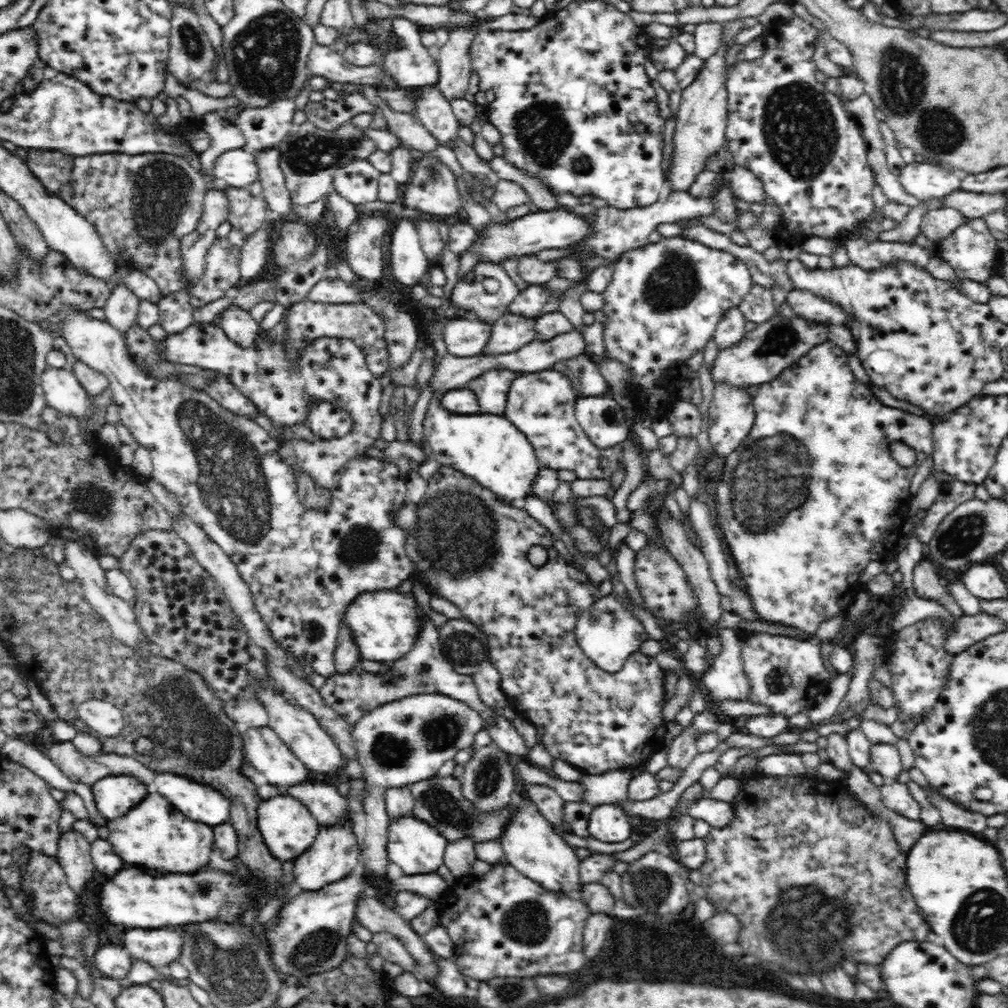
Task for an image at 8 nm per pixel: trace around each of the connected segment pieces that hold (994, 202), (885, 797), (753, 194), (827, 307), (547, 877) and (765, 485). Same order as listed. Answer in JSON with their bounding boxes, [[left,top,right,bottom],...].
[[939,189,1004,220],[879,781,920,820],[726,166,768,204],[785,289,846,325],[501,801,584,898],[714,339,934,635]]

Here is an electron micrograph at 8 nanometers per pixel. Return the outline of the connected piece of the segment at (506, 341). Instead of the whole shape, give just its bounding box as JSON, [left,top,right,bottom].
[483,312,538,352]

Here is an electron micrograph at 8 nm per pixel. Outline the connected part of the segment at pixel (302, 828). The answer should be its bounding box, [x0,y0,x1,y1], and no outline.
[257,793,321,863]

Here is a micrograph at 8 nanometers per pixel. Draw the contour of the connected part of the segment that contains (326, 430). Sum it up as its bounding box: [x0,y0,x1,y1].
[308,403,351,439]

